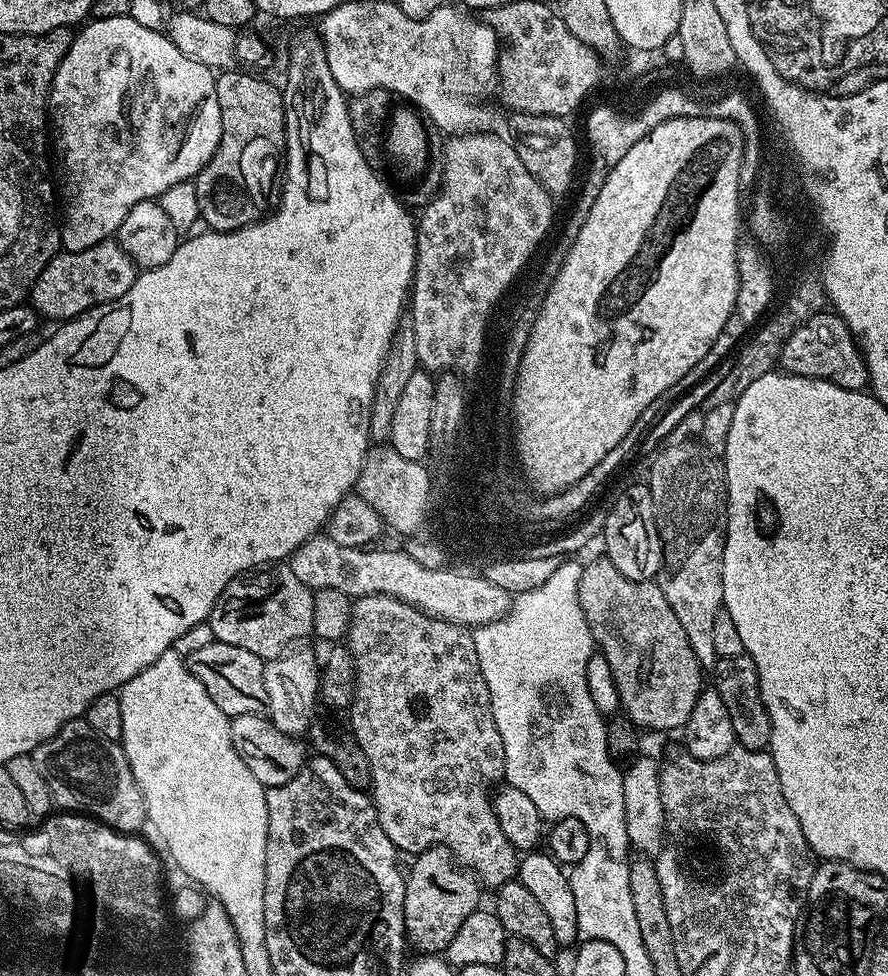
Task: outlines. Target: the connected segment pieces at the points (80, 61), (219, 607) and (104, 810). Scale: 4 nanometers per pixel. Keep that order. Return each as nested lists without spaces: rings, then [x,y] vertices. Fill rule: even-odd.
[[[129,16],[92,20],[80,30],[80,33],[77,31],[73,35],[70,50],[66,50],[52,79],[52,91],[48,94],[50,124],[54,129],[54,152],[60,155],[60,172],[64,175],[60,242],[65,252],[86,250],[98,242],[115,237],[126,214],[130,214],[138,202],[157,199],[163,192],[170,190],[170,186],[178,186],[178,182],[195,181],[196,175],[210,162],[214,150],[218,150],[218,142],[222,138],[222,110],[218,110],[217,73],[213,69],[202,66],[202,62],[186,58],[186,54],[182,54],[182,50],[178,50],[178,46],[174,46],[174,42],[170,42],[164,32],[146,30],[146,26],[134,22],[134,18]]]
[[[265,566],[251,572],[245,572],[234,577],[222,590],[218,602],[214,602],[212,613],[208,615],[206,623],[210,626],[213,640],[221,640],[230,646],[242,646],[242,650],[250,650],[250,654],[258,654],[266,662],[277,660],[293,647],[295,640],[312,636],[312,623],[314,622],[313,589],[307,588],[298,582],[294,570],[287,566]]]
[[[87,719],[71,720],[66,726],[62,726],[58,734],[39,744],[31,757],[34,766],[38,766],[38,774],[42,774],[42,778],[46,778],[46,786],[50,786],[52,802],[57,809],[91,816],[100,823],[115,828],[117,832],[136,834],[141,831],[140,827],[145,827],[146,806],[142,790],[138,790],[138,782],[134,782],[134,774],[130,770],[123,744],[102,738],[102,734],[98,734],[98,730],[94,730]]]

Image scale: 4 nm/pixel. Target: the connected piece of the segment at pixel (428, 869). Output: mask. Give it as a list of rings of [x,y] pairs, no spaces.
[[[427,848],[425,852],[415,853],[412,869],[407,869],[404,882],[404,935],[407,943],[416,954],[440,954],[450,946],[454,934],[458,934],[458,926],[470,918],[481,907],[481,885],[475,876],[463,867],[448,848]]]

